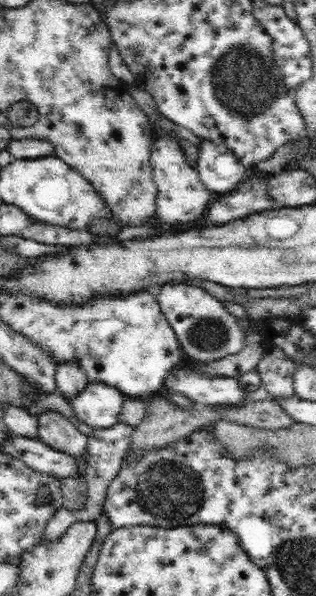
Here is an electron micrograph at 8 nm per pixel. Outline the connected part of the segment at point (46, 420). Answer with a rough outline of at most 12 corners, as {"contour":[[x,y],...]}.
{"contour":[[55,410],[38,415],[38,437],[83,460],[88,436]]}

